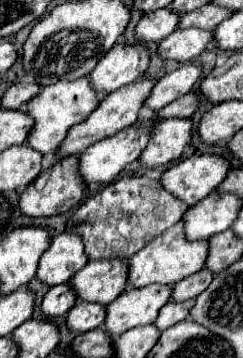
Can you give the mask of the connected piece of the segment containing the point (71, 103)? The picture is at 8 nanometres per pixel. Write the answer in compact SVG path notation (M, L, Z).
M87 76L77 78L73 82L57 82L57 84L51 84L51 86L43 88L43 92L37 94L25 106L27 112L35 118L35 128L31 130L31 136L27 138L27 144L33 150L39 150L41 154L55 152L61 146L61 142L65 140L69 128L87 120L89 114L95 110L95 106L99 106L99 94L91 86L91 80Z

